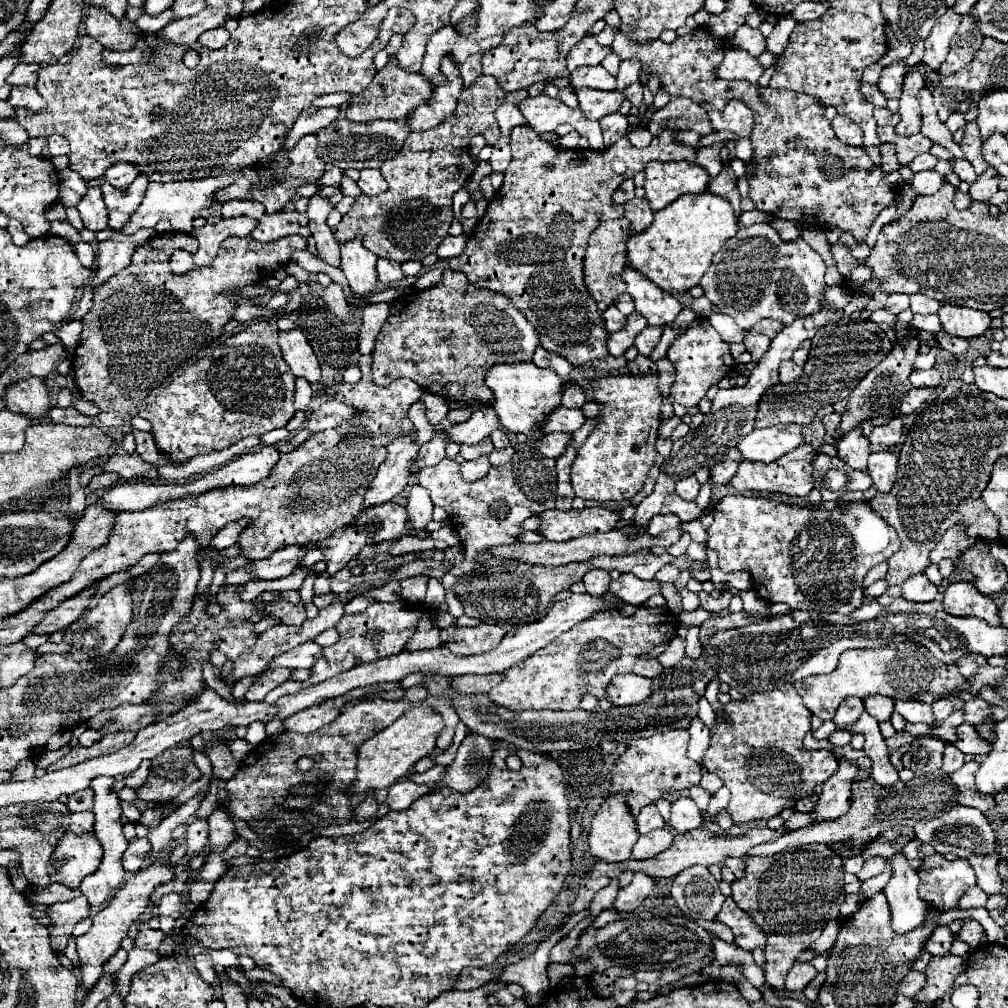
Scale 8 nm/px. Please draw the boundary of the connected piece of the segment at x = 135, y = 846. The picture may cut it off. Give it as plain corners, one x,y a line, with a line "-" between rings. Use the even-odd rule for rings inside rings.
135,839
129,843
125,855
123,855
123,869
129,873
137,873
143,867
143,861
147,857
147,853
151,851
151,843
149,839

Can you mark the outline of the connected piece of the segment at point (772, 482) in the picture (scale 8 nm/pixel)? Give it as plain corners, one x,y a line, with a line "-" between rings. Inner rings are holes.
801,445
799,449
779,457
773,463
739,463
737,475
731,479
731,487
737,491
749,489
749,491
773,491
773,493
785,493
793,497
805,497
813,489
813,459
817,457
815,449
811,445

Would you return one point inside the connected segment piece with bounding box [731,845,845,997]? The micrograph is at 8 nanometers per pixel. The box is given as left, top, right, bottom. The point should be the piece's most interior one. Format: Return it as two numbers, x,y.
792,896

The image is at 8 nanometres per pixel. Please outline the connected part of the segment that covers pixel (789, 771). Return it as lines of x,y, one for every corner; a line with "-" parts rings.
781,685
769,693
755,693
745,701
731,701
725,705
727,721
717,719
717,727
711,731
711,747
705,755
703,767
709,773
721,777
731,791
729,813
733,823
747,823
753,819
771,819
785,807
793,807
799,797
813,793
815,785
825,783
837,769
837,757
827,749
809,751
803,747
803,737
811,729
811,711
803,705
803,699
793,685

